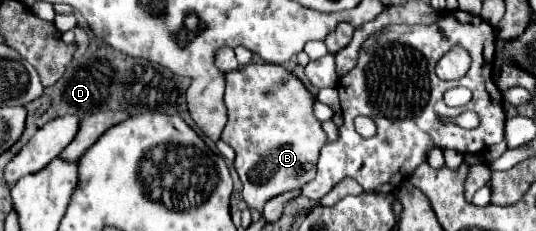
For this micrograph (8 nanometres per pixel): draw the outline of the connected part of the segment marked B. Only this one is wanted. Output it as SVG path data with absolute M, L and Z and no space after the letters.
M246 64L226 74L224 104L228 108L228 122L224 126L222 140L228 142L236 152L234 168L244 184L242 196L250 208L262 212L262 206L270 198L292 192L314 178L318 154L326 142L326 134L320 128L320 122L314 118L312 94L302 86L302 82L296 76L292 76L286 68L276 64Z

